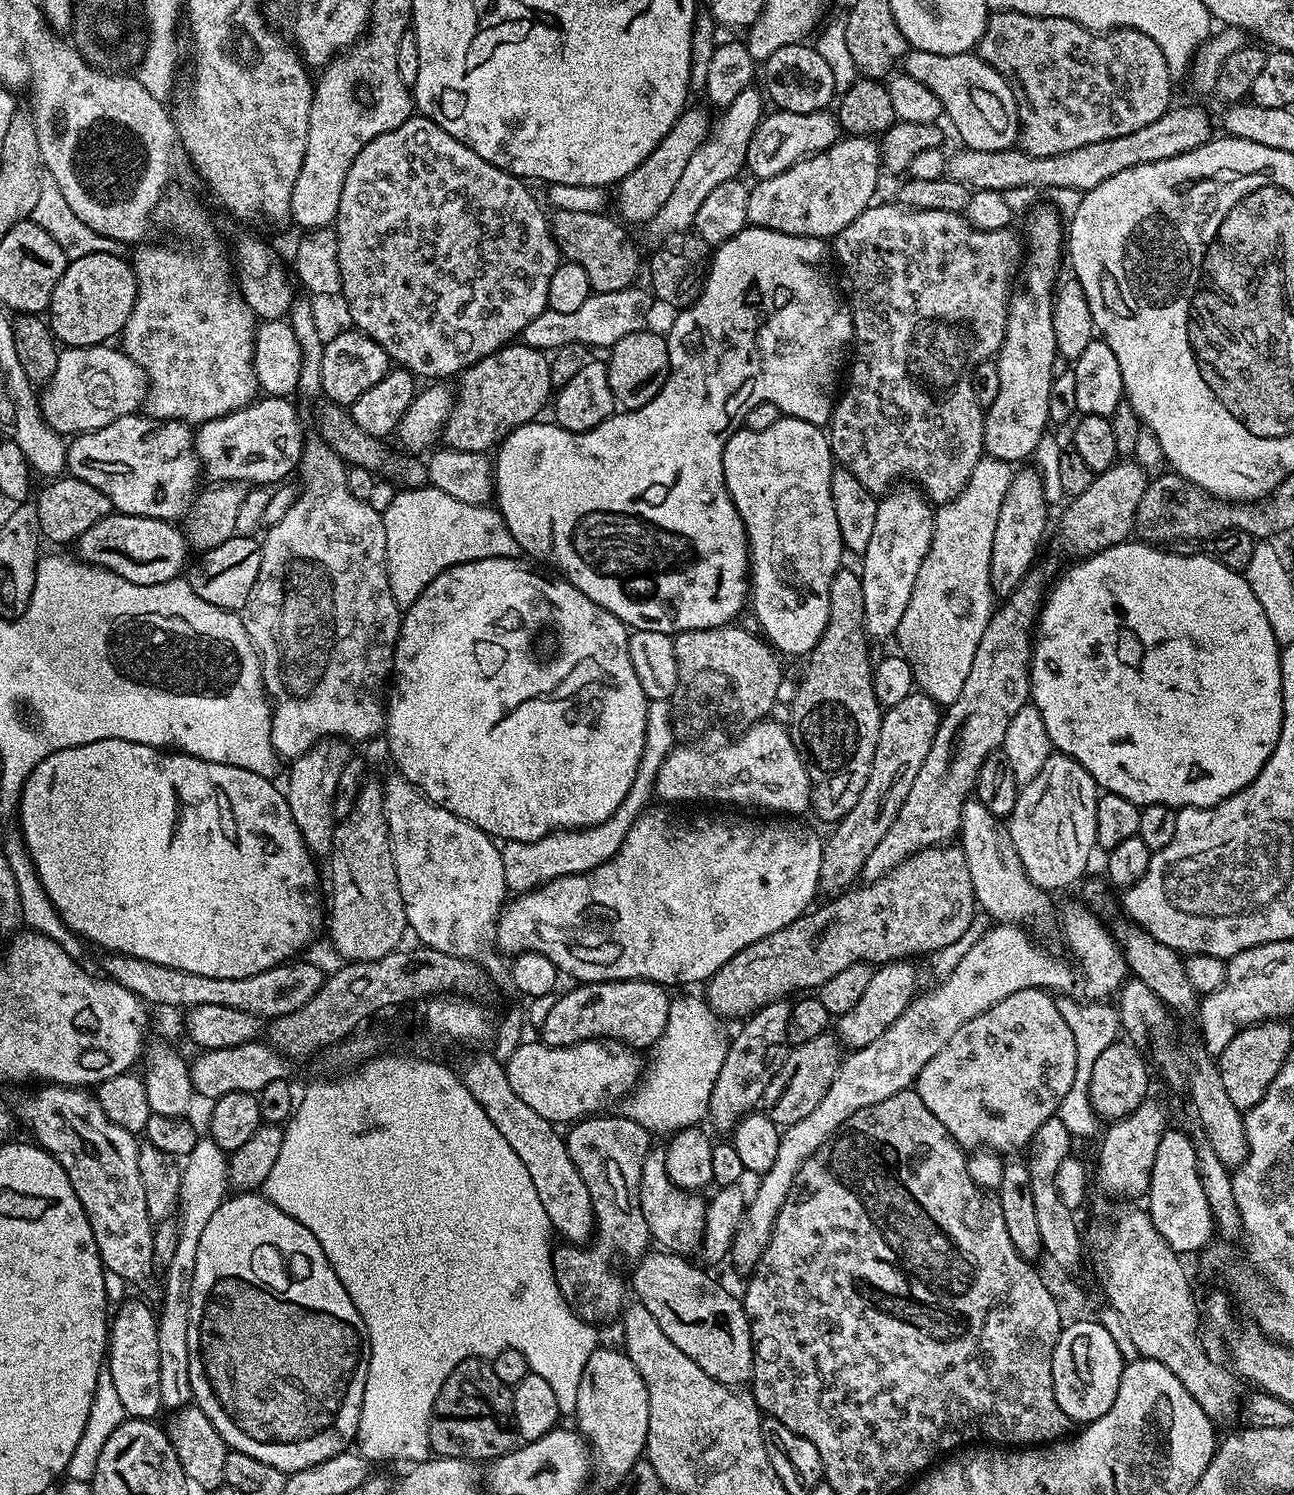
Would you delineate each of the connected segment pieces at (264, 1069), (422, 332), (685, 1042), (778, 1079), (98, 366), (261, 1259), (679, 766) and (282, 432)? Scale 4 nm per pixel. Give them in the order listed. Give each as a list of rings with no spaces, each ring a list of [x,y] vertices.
[[[253,1042],[229,1048],[209,1048],[199,1053],[196,1061],[191,1061],[188,1074],[192,1079],[192,1090],[197,1097],[205,1096],[208,1102],[214,1102],[220,1096],[235,1092],[258,1094],[270,1082],[288,1080],[288,1057],[281,1056],[266,1042]]]
[[[421,114],[409,116],[406,122],[402,122],[402,126],[386,130],[386,134],[378,134],[369,144],[362,146],[358,158],[354,158],[350,170],[346,170],[346,182],[342,182],[342,196],[338,198],[338,214],[334,221],[340,290],[349,304],[351,323],[374,342],[378,342],[378,346],[386,350],[389,361],[407,368],[413,377],[429,376],[427,379],[432,382],[448,378],[444,376],[459,377],[471,364],[477,364],[491,352],[515,341],[526,325],[534,322],[534,318],[538,318],[538,314],[548,308],[550,277],[562,262],[560,247],[552,236],[549,217],[546,212],[544,216],[539,202],[532,197],[527,187],[531,188],[521,177],[511,176],[486,158],[478,158],[470,146],[458,142],[456,136],[446,134],[442,126]]]
[[[680,996],[668,1005],[668,1025],[658,1038],[658,1042],[650,1049],[652,1061],[646,1064],[639,1083],[629,1095],[623,1097],[622,1115],[638,1122],[650,1134],[666,1132],[673,1134],[692,1125],[699,1125],[708,1115],[710,1094],[714,1090],[714,1082],[718,1082],[718,1070],[722,1070],[722,1062],[726,1062],[729,1037],[719,1028],[718,1018],[708,1009],[707,1003],[696,996]]]
[[[831,1031],[822,1033],[818,1038],[810,1038],[810,1042],[795,1045],[789,1051],[782,1070],[778,1070],[770,1086],[766,1086],[762,1101],[764,1115],[772,1119],[781,1129],[790,1127],[801,1118],[806,1118],[806,1114],[812,1113],[814,1106],[822,1102],[826,1090],[830,1090],[830,1082],[834,1082],[838,1074],[841,1059],[842,1045]]]
[[[107,343],[89,348],[65,347],[57,355],[54,374],[43,385],[39,397],[41,414],[56,432],[93,432],[118,418],[133,415],[143,405],[144,372],[119,347],[110,347]]]
[[[259,1191],[229,1195],[218,1206],[218,1210],[214,1210],[210,1222],[206,1222],[206,1230],[202,1230],[202,1238],[198,1238],[198,1259],[194,1262],[194,1278],[188,1301],[190,1302],[188,1381],[192,1387],[192,1400],[195,1407],[202,1409],[206,1418],[210,1418],[214,1430],[222,1434],[224,1443],[231,1451],[250,1454],[250,1458],[258,1458],[258,1462],[266,1462],[280,1472],[291,1474],[306,1470],[318,1462],[326,1462],[326,1458],[334,1458],[355,1441],[370,1358],[366,1326],[358,1310],[354,1310],[350,1294],[346,1294],[342,1282],[338,1282],[338,1274],[334,1274],[318,1238],[314,1238],[314,1234],[310,1234],[306,1226],[278,1210],[278,1206],[271,1204],[267,1196]]]
[[[765,718],[756,724],[743,736],[735,739],[733,742],[725,743],[723,746],[716,746],[720,748],[712,748],[707,752],[707,747],[693,746],[686,743],[681,743],[679,746],[673,747],[666,759],[662,762],[662,766],[656,775],[656,787],[654,789],[654,796],[657,801],[663,802],[668,806],[676,806],[672,804],[696,804],[699,800],[705,800],[708,804],[741,804],[744,808],[765,808],[768,812],[789,812],[789,817],[796,818],[799,812],[808,812],[812,807],[812,783],[808,777],[806,766],[800,757],[800,751],[796,748],[796,743],[792,741],[791,731],[787,727],[784,728],[778,721],[772,720],[773,718]]]
[[[265,395],[228,416],[199,425],[194,432],[194,447],[203,475],[212,482],[243,482],[249,486],[276,486],[287,481],[288,475],[297,471],[306,443],[292,402]]]

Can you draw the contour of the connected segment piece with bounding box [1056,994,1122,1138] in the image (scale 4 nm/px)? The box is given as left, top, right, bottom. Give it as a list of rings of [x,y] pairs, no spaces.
[[[1064,994],[1056,1000],[1058,1010],[1062,1018],[1066,1018],[1066,1026],[1070,1026],[1070,1034],[1074,1034],[1074,1044],[1078,1046],[1078,1066],[1074,1076],[1074,1086],[1070,1086],[1070,1094],[1062,1098],[1060,1111],[1058,1113],[1060,1121],[1070,1130],[1073,1138],[1080,1136],[1092,1136],[1096,1132],[1096,1122],[1098,1115],[1091,1106],[1088,1097],[1088,1087],[1090,1086],[1091,1070],[1094,1062],[1107,1047],[1115,1043],[1121,1035],[1120,1014],[1115,1007],[1112,1008],[1108,1002],[1083,1002],[1079,1004],[1076,1000],[1071,1000],[1071,995]]]

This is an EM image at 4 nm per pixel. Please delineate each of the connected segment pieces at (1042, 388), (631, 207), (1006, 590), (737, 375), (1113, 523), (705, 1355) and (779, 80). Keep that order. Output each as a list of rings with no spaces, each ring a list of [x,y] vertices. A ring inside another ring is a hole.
[[[1048,206],[1037,214],[1036,220],[1025,226],[1022,236],[1026,241],[1026,263],[1022,268],[1024,285],[1021,288],[1019,285],[1008,301],[1008,321],[1004,340],[998,346],[996,360],[998,398],[994,398],[994,406],[987,408],[984,414],[984,451],[996,460],[1024,460],[1039,446],[1040,439],[1044,436],[1044,427],[1048,424],[1048,411],[1052,408],[1052,371],[1056,368],[1056,360],[1058,361],[1052,305],[1054,289],[1058,284],[1056,271],[1060,268],[1060,256],[1062,260],[1062,253],[1066,248],[1066,228],[1056,208]]]
[[[685,107],[672,129],[666,134],[666,138],[662,138],[662,142],[658,142],[654,151],[633,172],[626,174],[626,178],[622,178],[620,183],[615,185],[614,208],[616,204],[621,221],[629,225],[647,225],[648,221],[654,218],[654,214],[662,210],[666,198],[674,194],[674,186],[678,186],[678,178],[682,178],[682,170],[686,170],[686,162],[690,162],[694,150],[698,150],[698,146],[710,135],[710,118],[708,122],[708,116],[702,109],[692,107]]]
[[[1024,468],[1008,484],[1004,497],[999,500],[990,529],[992,558],[990,582],[997,597],[1006,598],[1024,581],[1030,569],[1037,563],[1036,551],[1044,540],[1048,528],[1048,500],[1044,497],[1044,484],[1032,468]],[[1036,560],[1036,561],[1035,561]]]
[[[747,226],[747,227],[744,227],[744,228],[743,228],[743,229],[742,229],[742,230],[741,230],[741,232],[740,232],[740,233],[736,233],[736,234],[734,234],[734,236],[733,236],[733,237],[731,237],[731,238],[730,238],[730,239],[729,239],[729,240],[727,240],[727,241],[725,241],[725,242],[724,242],[724,243],[723,243],[723,244],[721,244],[721,245],[720,245],[720,246],[719,246],[719,247],[717,247],[717,248],[716,248],[716,249],[715,249],[715,251],[713,251],[713,252],[712,252],[712,253],[711,253],[711,256],[712,256],[712,255],[713,255],[713,256],[712,256],[712,265],[710,265],[710,266],[709,266],[709,268],[708,268],[708,272],[707,272],[707,268],[706,268],[706,275],[705,275],[705,276],[704,276],[704,277],[703,277],[703,280],[702,280],[702,287],[701,287],[701,289],[700,289],[700,295],[699,295],[699,296],[697,296],[697,298],[696,298],[696,301],[694,301],[694,302],[693,302],[693,303],[692,303],[692,304],[689,304],[689,305],[688,305],[688,307],[686,307],[686,308],[682,308],[682,309],[679,309],[679,311],[677,311],[677,312],[676,312],[676,313],[675,313],[675,316],[676,316],[676,321],[674,321],[674,322],[673,322],[673,324],[672,324],[672,329],[670,329],[670,330],[669,330],[669,332],[666,332],[666,339],[667,339],[667,341],[668,341],[668,377],[667,377],[667,378],[666,378],[666,382],[665,382],[665,383],[664,383],[664,385],[663,385],[663,386],[662,386],[662,390],[661,390],[661,391],[660,391],[660,393],[658,393],[658,395],[657,395],[657,396],[655,396],[655,397],[654,397],[654,399],[652,399],[652,400],[651,400],[651,401],[650,401],[650,402],[646,402],[646,406],[642,406],[642,407],[641,407],[641,408],[633,408],[633,409],[631,409],[631,410],[620,410],[620,411],[617,411],[617,412],[616,412],[616,413],[615,413],[615,414],[613,414],[613,416],[612,416],[612,417],[610,417],[610,418],[609,418],[609,419],[608,419],[608,420],[607,420],[607,421],[606,421],[606,422],[602,422],[602,423],[601,423],[601,424],[599,424],[599,425],[598,425],[598,426],[594,426],[594,427],[593,427],[593,428],[591,428],[591,429],[590,429],[590,430],[586,430],[586,431],[585,431],[585,432],[571,432],[571,431],[570,431],[570,430],[566,430],[566,429],[565,429],[565,428],[561,428],[561,427],[560,427],[560,425],[559,425],[559,424],[557,424],[557,423],[554,423],[554,424],[537,424],[537,423],[535,423],[535,422],[533,422],[533,423],[531,423],[531,424],[520,424],[520,425],[518,425],[518,427],[517,427],[517,428],[513,428],[513,429],[512,429],[512,431],[511,431],[511,432],[509,432],[509,433],[508,433],[508,435],[507,435],[507,436],[505,436],[505,437],[504,437],[504,439],[503,439],[503,440],[501,440],[501,441],[500,441],[500,443],[499,443],[499,445],[498,445],[498,447],[497,447],[497,448],[496,448],[496,449],[495,449],[495,452],[496,452],[496,451],[497,451],[497,452],[496,452],[496,456],[495,456],[495,455],[494,455],[494,500],[495,500],[495,503],[496,503],[496,504],[497,504],[497,505],[498,505],[498,511],[499,511],[499,513],[500,513],[500,516],[501,516],[501,518],[502,518],[502,519],[504,519],[504,521],[505,521],[505,522],[506,522],[506,526],[507,526],[507,527],[508,527],[508,529],[509,529],[509,530],[510,530],[510,534],[514,534],[514,538],[518,538],[518,546],[519,546],[519,547],[520,547],[520,550],[521,550],[521,553],[524,553],[524,554],[527,554],[527,555],[528,555],[528,552],[529,552],[529,554],[530,554],[530,555],[532,555],[532,556],[533,556],[533,558],[534,558],[534,559],[536,559],[536,560],[545,560],[545,562],[546,562],[546,563],[548,563],[548,564],[553,564],[553,566],[554,566],[554,567],[556,567],[556,568],[560,568],[560,572],[559,572],[559,575],[560,575],[560,576],[561,576],[561,577],[563,577],[563,579],[565,579],[565,580],[567,580],[567,581],[568,581],[568,583],[569,583],[569,584],[572,584],[572,585],[573,585],[573,586],[575,586],[575,587],[576,587],[576,588],[577,588],[577,589],[578,589],[578,590],[582,590],[582,594],[586,594],[586,598],[590,598],[590,602],[594,602],[594,603],[595,603],[595,604],[596,604],[596,605],[597,605],[597,606],[599,606],[599,608],[601,608],[601,609],[602,609],[602,610],[610,610],[610,614],[614,614],[614,615],[615,615],[615,616],[617,616],[617,617],[618,617],[618,619],[619,619],[619,620],[620,620],[620,621],[622,621],[622,623],[623,623],[623,624],[627,624],[627,625],[628,625],[628,627],[629,627],[629,629],[632,629],[632,630],[635,630],[635,631],[637,631],[637,632],[641,632],[641,631],[642,631],[642,630],[654,630],[654,631],[655,631],[655,632],[667,632],[667,633],[669,633],[669,634],[675,634],[675,633],[678,633],[678,632],[689,632],[689,631],[690,631],[690,630],[706,630],[706,629],[707,629],[707,628],[722,628],[722,627],[725,627],[725,626],[728,626],[728,625],[731,625],[731,624],[732,624],[732,623],[733,623],[733,621],[735,621],[735,620],[732,620],[732,619],[734,619],[734,618],[735,618],[735,616],[736,616],[736,615],[738,615],[738,614],[739,614],[739,612],[740,612],[740,611],[742,611],[742,610],[743,610],[743,608],[744,608],[744,611],[745,611],[745,608],[746,608],[746,605],[747,605],[747,604],[748,604],[748,603],[749,603],[749,600],[750,600],[750,557],[749,557],[749,554],[748,554],[748,535],[747,535],[747,534],[746,534],[746,530],[745,530],[745,529],[744,529],[744,520],[743,520],[743,519],[742,519],[742,517],[741,517],[741,516],[740,516],[740,515],[739,515],[739,514],[738,514],[738,510],[737,510],[737,509],[736,509],[736,507],[735,507],[735,506],[734,506],[734,502],[733,502],[733,501],[732,501],[732,499],[731,499],[731,498],[730,498],[730,494],[729,494],[729,493],[728,493],[728,487],[727,487],[727,486],[726,486],[726,478],[725,478],[725,477],[724,477],[724,467],[723,467],[723,466],[722,466],[722,457],[723,457],[723,456],[724,456],[724,441],[725,441],[725,439],[726,439],[726,431],[725,431],[725,432],[724,432],[724,428],[728,428],[728,429],[727,429],[727,430],[732,430],[732,429],[735,429],[735,428],[736,428],[736,427],[737,427],[737,426],[740,426],[740,425],[743,425],[743,424],[744,424],[744,423],[745,423],[745,421],[747,421],[747,419],[748,419],[748,411],[749,411],[749,410],[750,410],[750,409],[751,409],[751,408],[753,408],[753,407],[754,407],[754,405],[756,405],[756,404],[761,404],[761,403],[762,403],[762,402],[770,402],[770,403],[771,403],[771,404],[772,404],[772,405],[774,405],[774,406],[777,406],[777,407],[778,407],[778,408],[779,408],[779,410],[780,410],[780,412],[781,412],[781,415],[786,415],[786,416],[793,416],[793,417],[794,417],[794,418],[798,418],[798,419],[799,419],[799,420],[801,420],[801,421],[802,421],[802,422],[810,422],[810,423],[811,423],[811,424],[818,424],[818,425],[821,425],[821,426],[824,426],[824,425],[827,425],[827,424],[828,424],[828,423],[829,423],[829,421],[831,421],[831,418],[832,418],[832,410],[833,410],[833,407],[834,407],[834,397],[835,397],[835,396],[836,396],[836,395],[837,395],[837,392],[836,392],[836,379],[838,379],[838,378],[839,378],[839,376],[840,376],[840,363],[842,363],[842,362],[843,362],[843,360],[844,360],[844,351],[846,351],[846,350],[847,350],[847,348],[848,348],[848,351],[849,351],[849,348],[850,348],[850,345],[851,345],[851,344],[852,344],[852,343],[853,343],[853,339],[852,339],[852,310],[851,310],[851,307],[849,307],[849,305],[848,305],[848,304],[847,304],[847,303],[846,303],[846,300],[845,300],[845,297],[844,297],[844,300],[843,300],[843,298],[842,298],[842,297],[840,297],[840,292],[839,292],[839,290],[838,290],[838,289],[836,289],[836,288],[835,288],[835,286],[834,286],[834,285],[832,285],[832,276],[831,276],[831,274],[830,274],[830,273],[828,273],[828,264],[827,264],[827,262],[826,262],[826,261],[824,261],[824,255],[826,255],[826,254],[827,254],[827,252],[828,252],[828,255],[829,255],[829,252],[830,252],[830,248],[829,248],[829,245],[828,245],[828,248],[827,248],[827,246],[826,246],[826,245],[824,245],[824,244],[827,244],[827,243],[825,243],[825,241],[824,241],[824,240],[823,240],[823,239],[821,239],[821,237],[819,237],[819,236],[791,236],[791,235],[790,235],[790,234],[782,234],[782,233],[781,233],[781,232],[775,232],[775,231],[774,231],[774,230],[770,230],[770,229],[769,229],[769,228],[753,228],[753,227],[751,227],[751,226]]]
[[[1124,458],[1096,474],[1090,486],[1082,494],[1071,497],[1068,509],[1060,516],[1060,544],[1072,558],[1087,558],[1110,546],[1118,546],[1133,535],[1136,511],[1142,502],[1150,480],[1143,469],[1131,459]]]
[[[649,1250],[630,1273],[635,1299],[662,1326],[662,1334],[694,1358],[710,1378],[725,1386],[744,1386],[752,1379],[752,1335],[739,1295],[731,1296],[714,1277],[691,1264],[691,1259],[667,1250]]]
[[[807,43],[791,44],[782,46],[770,54],[762,62],[762,80],[764,76],[763,91],[767,99],[772,100],[777,109],[785,112],[797,112],[798,114],[810,114],[811,112],[822,112],[829,107],[832,96],[837,95],[834,74],[831,67],[824,60],[818,50],[807,48]]]

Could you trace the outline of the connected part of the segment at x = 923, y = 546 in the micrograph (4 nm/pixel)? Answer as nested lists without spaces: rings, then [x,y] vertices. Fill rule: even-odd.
[[[903,484],[879,497],[874,530],[862,553],[864,561],[858,565],[864,599],[864,630],[873,641],[895,637],[902,614],[906,614],[918,570],[932,545],[933,505],[919,487]]]

